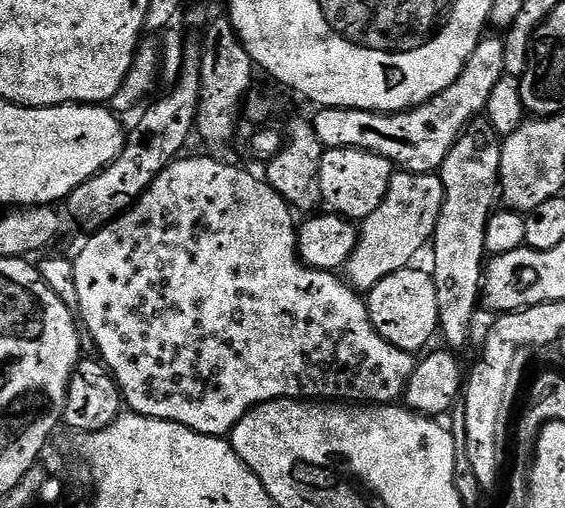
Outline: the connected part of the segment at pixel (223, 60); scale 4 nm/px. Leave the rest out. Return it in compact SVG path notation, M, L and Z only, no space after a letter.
M223 16L215 20L204 29L205 36L201 38L200 104L194 129L197 136L209 142L225 142L233 136L255 67L229 20Z

